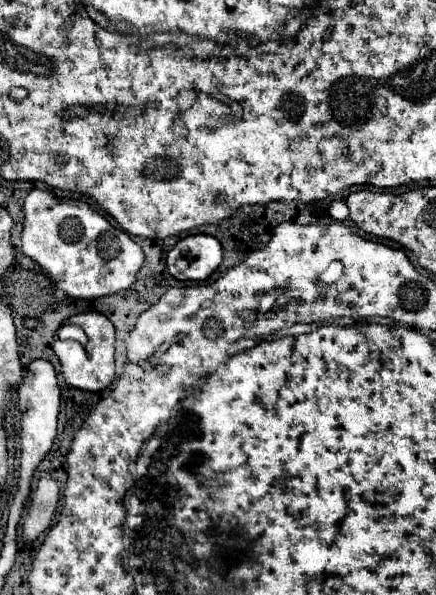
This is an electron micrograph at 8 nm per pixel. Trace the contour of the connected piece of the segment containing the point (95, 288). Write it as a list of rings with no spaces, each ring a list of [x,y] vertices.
[[[32,190],[24,200],[22,254],[38,262],[54,284],[72,298],[100,298],[130,288],[144,262],[142,248],[86,202],[68,202],[48,190]]]

